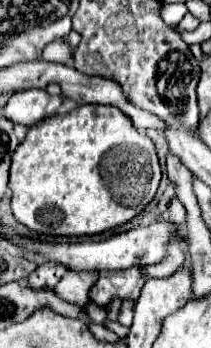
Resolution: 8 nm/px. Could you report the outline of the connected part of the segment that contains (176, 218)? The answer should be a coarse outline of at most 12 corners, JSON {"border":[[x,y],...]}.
{"border":[[173,198],[162,218],[176,224],[185,224],[186,210]]}

